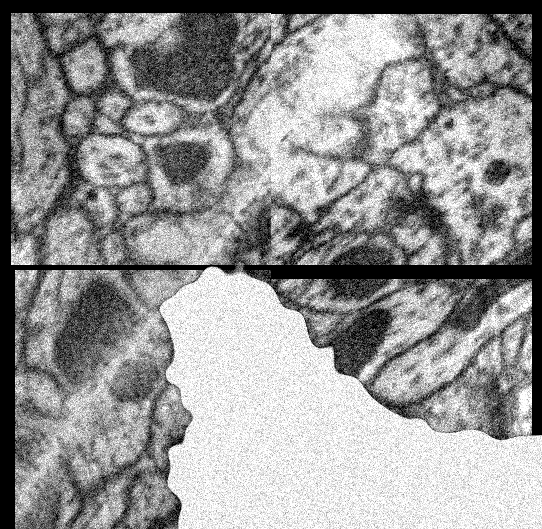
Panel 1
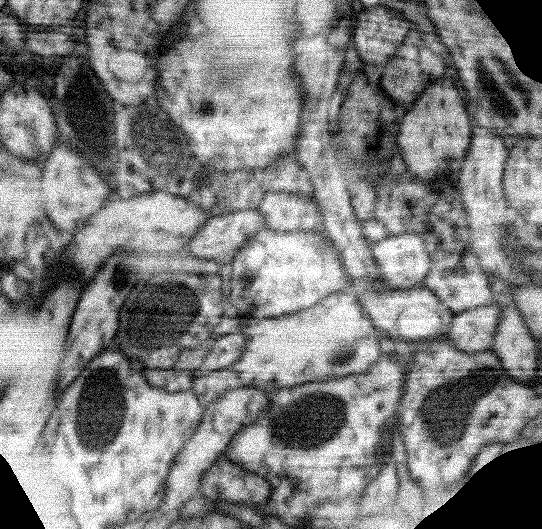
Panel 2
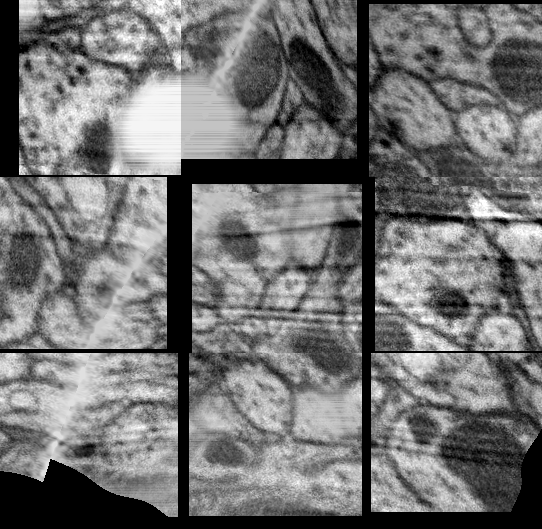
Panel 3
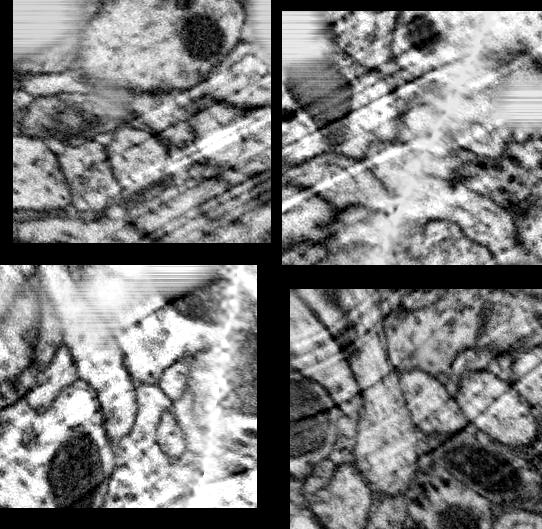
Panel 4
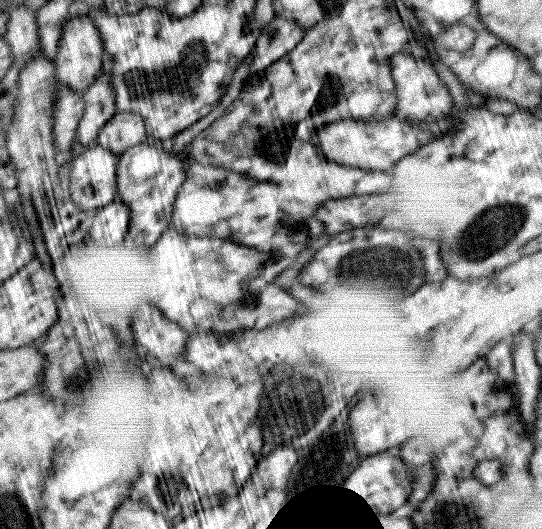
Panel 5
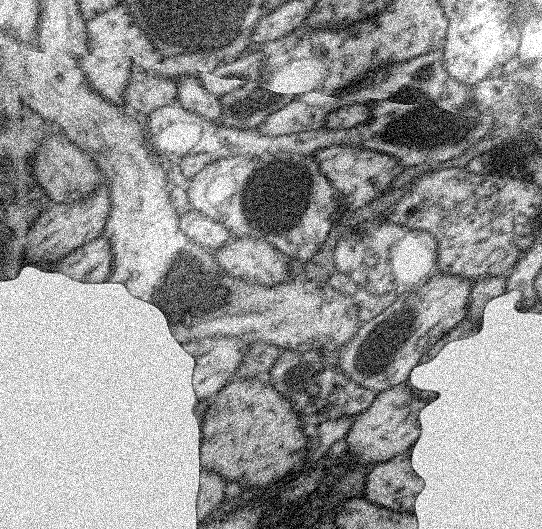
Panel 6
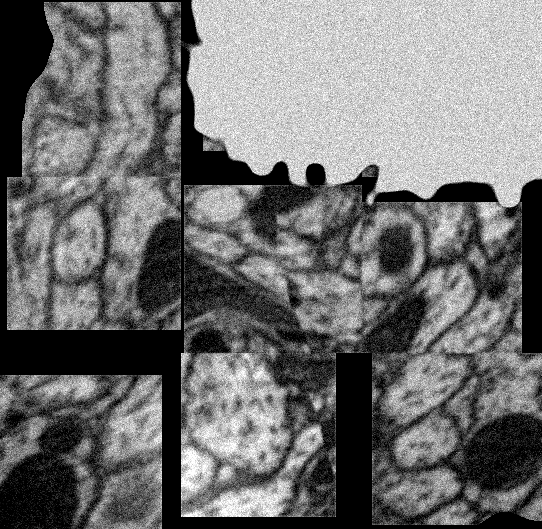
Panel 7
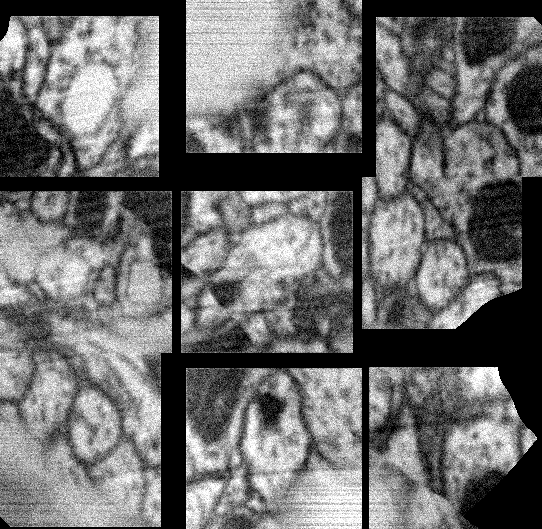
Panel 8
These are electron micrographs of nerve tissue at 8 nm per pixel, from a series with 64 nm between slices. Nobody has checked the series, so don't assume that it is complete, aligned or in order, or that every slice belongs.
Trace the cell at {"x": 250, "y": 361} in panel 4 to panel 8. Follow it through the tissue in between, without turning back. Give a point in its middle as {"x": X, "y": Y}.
{"x": 293, "y": 121}

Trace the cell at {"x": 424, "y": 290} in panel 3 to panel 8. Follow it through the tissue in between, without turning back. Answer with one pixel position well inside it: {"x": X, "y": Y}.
{"x": 330, "y": 394}

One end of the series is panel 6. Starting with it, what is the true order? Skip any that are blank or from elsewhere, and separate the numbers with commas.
6, 8, 7, 1, 3, 5, 2, 4

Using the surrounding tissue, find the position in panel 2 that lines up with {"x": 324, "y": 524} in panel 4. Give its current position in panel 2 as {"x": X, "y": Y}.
{"x": 236, "y": 246}

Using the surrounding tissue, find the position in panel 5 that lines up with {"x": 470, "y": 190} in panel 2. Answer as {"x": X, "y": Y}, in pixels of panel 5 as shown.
{"x": 31, "y": 238}

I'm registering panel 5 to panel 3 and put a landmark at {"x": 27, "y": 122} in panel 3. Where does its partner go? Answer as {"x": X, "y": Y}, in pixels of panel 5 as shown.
{"x": 300, "y": 60}

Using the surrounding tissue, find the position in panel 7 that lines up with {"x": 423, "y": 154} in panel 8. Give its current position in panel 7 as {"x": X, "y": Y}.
{"x": 472, "y": 328}

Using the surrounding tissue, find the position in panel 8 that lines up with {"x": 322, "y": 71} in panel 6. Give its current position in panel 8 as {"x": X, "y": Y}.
{"x": 101, "y": 73}

